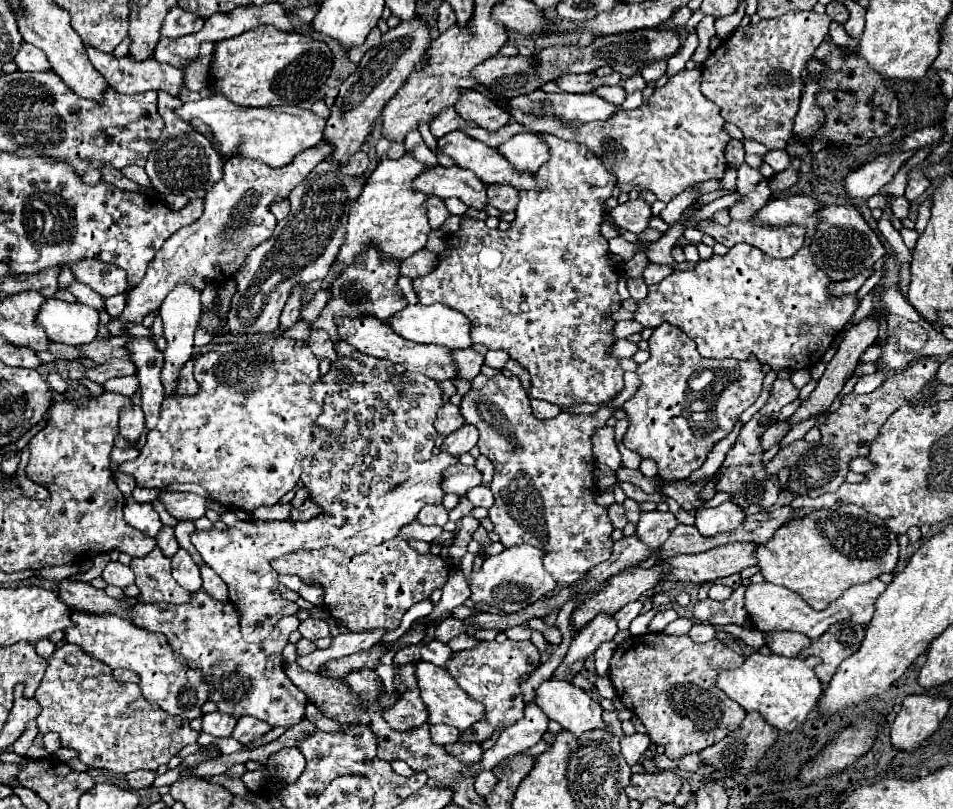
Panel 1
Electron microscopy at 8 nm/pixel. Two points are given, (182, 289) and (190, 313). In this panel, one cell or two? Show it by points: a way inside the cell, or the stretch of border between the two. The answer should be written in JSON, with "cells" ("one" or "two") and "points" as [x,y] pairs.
{"cells":"one","points":[[183,302]]}

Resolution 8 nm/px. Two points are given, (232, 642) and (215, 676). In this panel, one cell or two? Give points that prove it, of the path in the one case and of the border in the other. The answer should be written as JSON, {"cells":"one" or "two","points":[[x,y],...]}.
{"cells":"one","points":[[223,659]]}

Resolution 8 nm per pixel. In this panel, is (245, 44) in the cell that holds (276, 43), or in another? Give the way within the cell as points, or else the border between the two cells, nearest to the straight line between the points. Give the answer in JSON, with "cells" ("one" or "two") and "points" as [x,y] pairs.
{"cells":"one","points":[[260,43]]}

